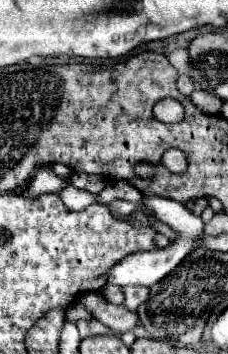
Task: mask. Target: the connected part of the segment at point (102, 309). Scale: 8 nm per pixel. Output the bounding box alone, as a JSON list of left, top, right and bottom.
[80,292,138,334]

